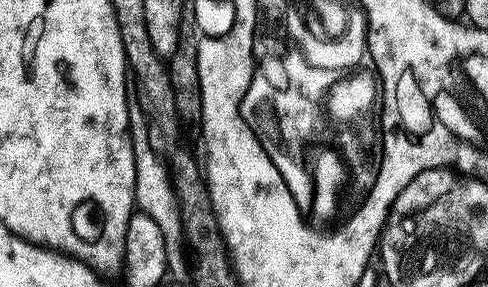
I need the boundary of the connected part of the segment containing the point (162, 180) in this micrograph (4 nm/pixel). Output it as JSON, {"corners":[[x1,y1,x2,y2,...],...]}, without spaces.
{"corners":[[132,97,128,100,128,130,132,136,132,148,136,158,136,201,135,206,141,212,149,215,158,223,165,235,165,251,168,254,167,266,174,269,180,263,182,255,182,232,180,229,180,209,178,196,172,187,169,168,164,160,158,158,154,149,148,144,148,125,150,120,144,116,144,110,139,98]]}

